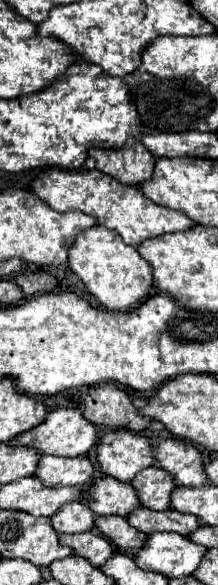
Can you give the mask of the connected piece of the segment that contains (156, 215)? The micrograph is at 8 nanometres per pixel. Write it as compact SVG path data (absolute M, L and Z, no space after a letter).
M49 169L41 171L39 177L35 177L29 185L29 191L35 193L41 201L45 201L55 211L83 211L87 215L93 215L99 225L115 231L121 235L121 239L127 245L139 245L145 239L163 235L163 233L175 233L175 231L187 231L187 227L193 227L181 211L163 207L153 203L151 199L143 197L139 187L123 185L115 181L113 177L107 177L105 173L93 169L79 169L79 171L63 171L63 169Z

